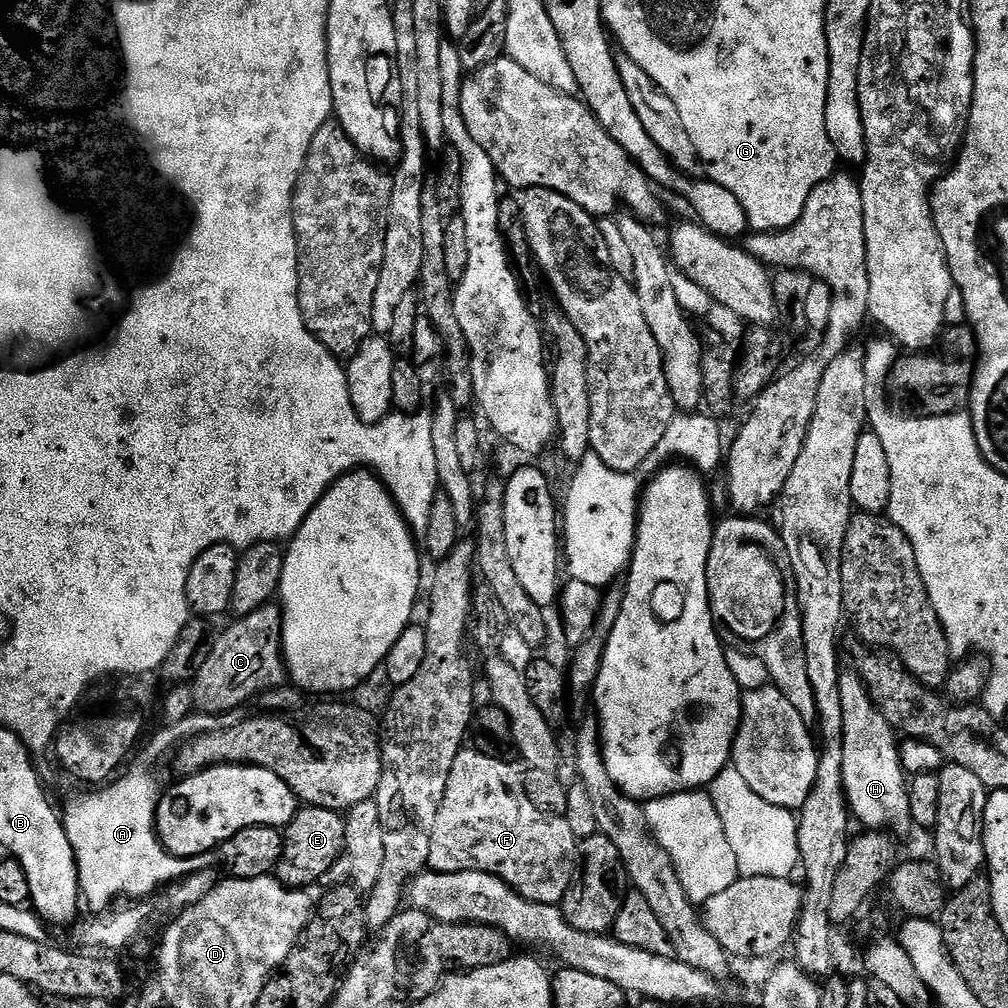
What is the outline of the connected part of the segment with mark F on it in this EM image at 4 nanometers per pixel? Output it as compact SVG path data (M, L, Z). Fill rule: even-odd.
M461 750L458 758L454 758L454 766L450 766L450 778L446 782L446 794L442 794L442 806L438 806L438 822L434 822L434 834L430 838L428 868L433 872L489 872L491 876L505 880L517 894L530 902L559 905L568 893L573 875L578 868L578 841L563 816L542 814L534 807L534 802L530 802L530 798L526 798L521 773L519 771L516 773L511 768L512 766L509 761L490 758L475 750Z

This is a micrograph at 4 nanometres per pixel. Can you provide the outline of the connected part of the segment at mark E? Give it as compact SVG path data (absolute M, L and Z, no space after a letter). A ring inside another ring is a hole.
M301 807L294 814L291 822L283 829L283 834L282 858L278 862L274 875L286 887L297 890L311 889L311 884L318 883L336 863L341 863L344 854L344 843L346 842L346 826L341 813L334 810L326 810L325 808Z

